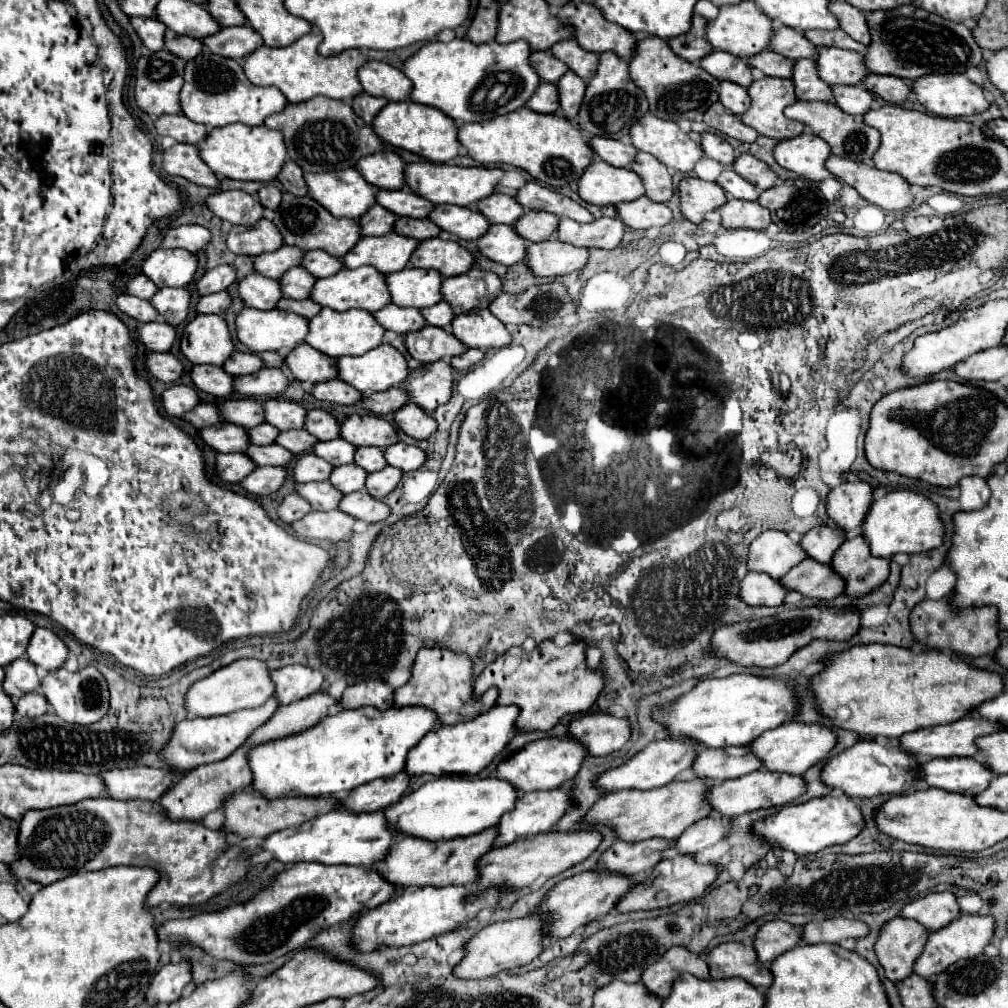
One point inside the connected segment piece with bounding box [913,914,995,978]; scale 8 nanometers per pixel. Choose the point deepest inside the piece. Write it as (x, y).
(967, 937)

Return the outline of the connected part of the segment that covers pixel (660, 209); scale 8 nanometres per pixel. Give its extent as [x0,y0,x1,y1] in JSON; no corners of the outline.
[617,196,673,230]

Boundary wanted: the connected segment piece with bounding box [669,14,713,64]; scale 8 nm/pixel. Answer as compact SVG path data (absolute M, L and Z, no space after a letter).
M695 14L693 16L693 26L689 32L675 36L673 40L669 40L669 46L673 48L673 52L681 58L685 58L687 62L697 64L703 56L713 52L713 46L707 44L705 40L705 28L707 28L709 20L705 20L703 16Z

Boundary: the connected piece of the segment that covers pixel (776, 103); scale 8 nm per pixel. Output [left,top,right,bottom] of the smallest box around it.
[741,78,807,140]

